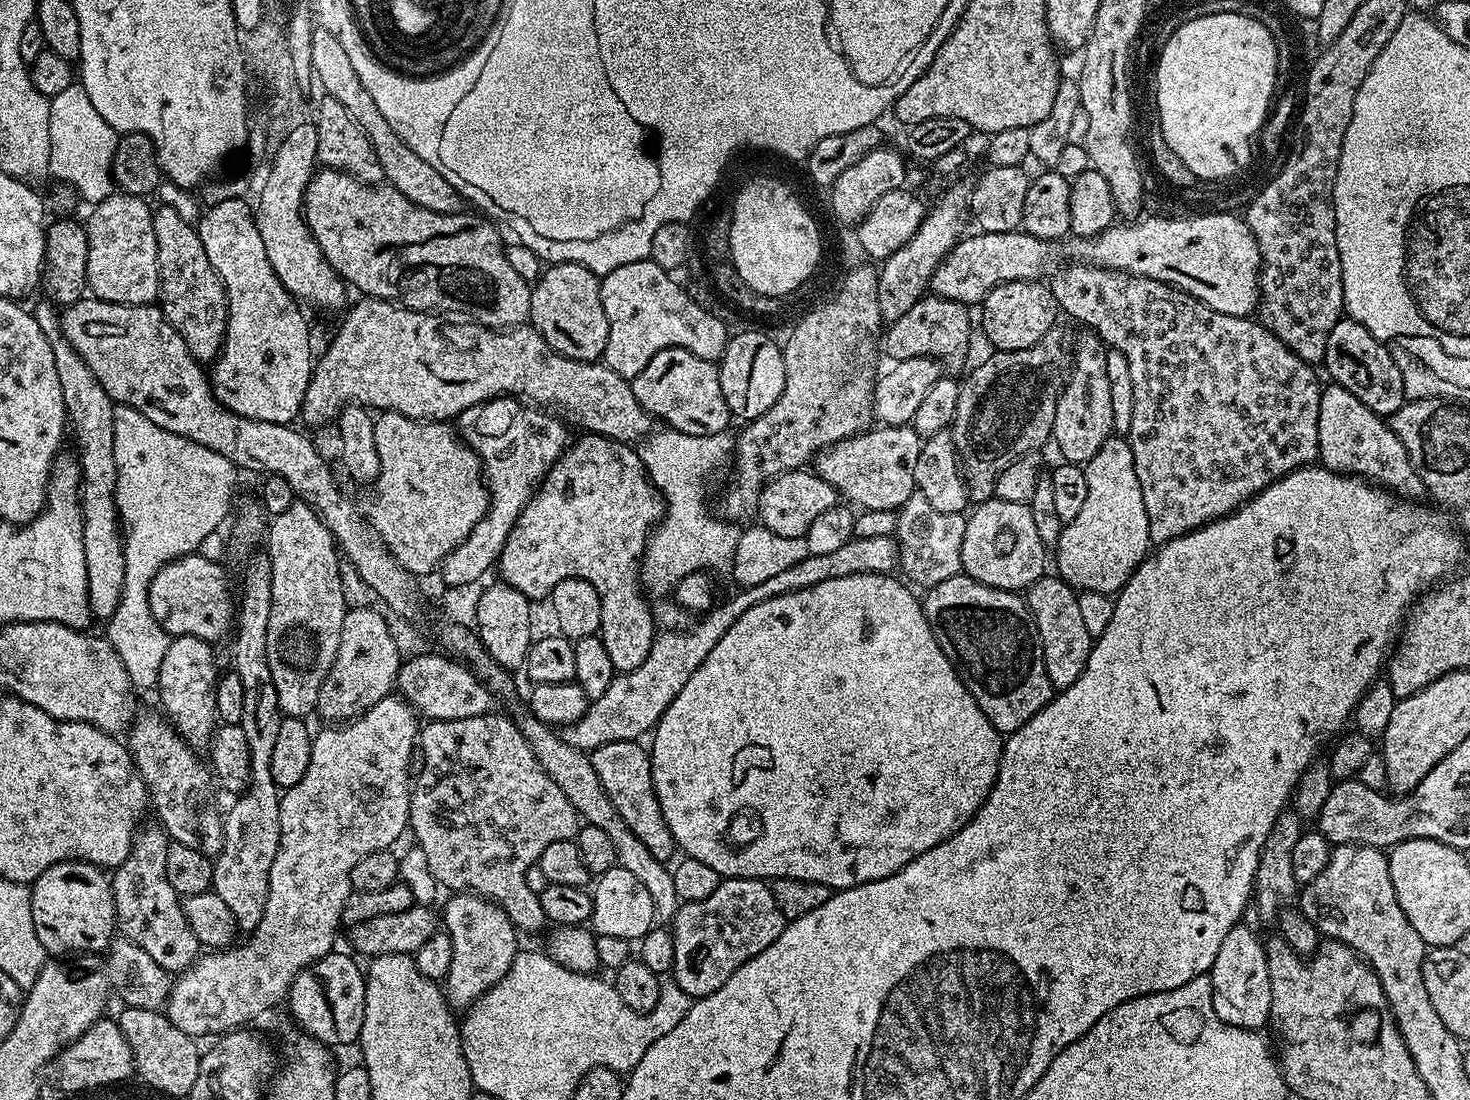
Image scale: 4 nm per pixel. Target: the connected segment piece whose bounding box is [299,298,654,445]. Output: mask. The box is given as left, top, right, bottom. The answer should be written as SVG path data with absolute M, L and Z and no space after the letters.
M360 298L360 301L349 307L343 313L344 321L340 324L340 329L336 332L336 337L328 344L328 349L324 353L319 353L312 369L310 386L306 386L306 398L300 407L299 419L305 420L310 427L316 428L319 424L328 424L337 419L340 409L349 402L355 402L367 406L372 410L383 410L386 412L397 412L403 416L409 416L411 420L428 420L432 412L431 419L436 422L448 422L460 415L462 410L466 410L475 404L481 404L483 400L495 400L497 396L511 396L513 398L523 398L536 406L543 406L551 410L557 417L573 420L576 424L581 424L584 430L597 436L609 436L612 440L617 440L623 444L635 445L643 441L644 437L649 435L654 428L654 417L652 417L643 406L634 398L634 390L631 383L624 380L614 370L610 370L608 365L603 362L594 360L575 360L566 358L566 354L558 354L546 342L546 338L535 328L531 326L521 326L519 328L509 328L507 330L497 330L495 328L483 328L482 325L475 322L460 322L464 324L439 324L435 315L426 312L417 312L414 308L405 308L403 303L393 302L391 300L378 300L375 298Z

